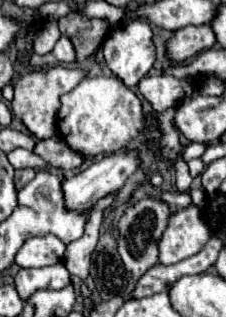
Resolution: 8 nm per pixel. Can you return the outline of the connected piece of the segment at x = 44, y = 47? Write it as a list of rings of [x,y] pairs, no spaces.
[[[49,20],[49,22],[43,24],[43,30],[41,30],[41,34],[37,36],[33,50],[35,50],[37,54],[49,54],[49,52],[53,50],[53,46],[55,46],[57,40],[59,40],[57,22],[55,22],[55,20]]]

